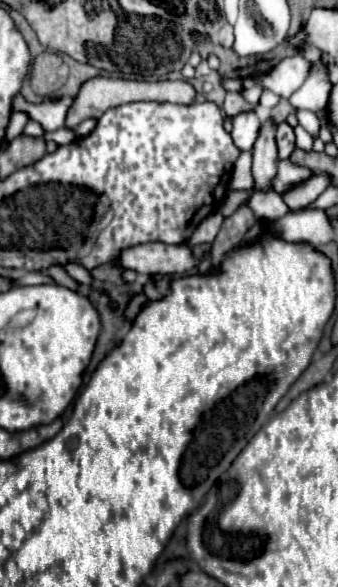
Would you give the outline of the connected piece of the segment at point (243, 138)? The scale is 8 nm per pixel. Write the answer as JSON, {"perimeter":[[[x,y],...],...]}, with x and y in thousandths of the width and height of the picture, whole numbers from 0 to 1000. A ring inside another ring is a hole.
{"perimeter":[[[725,191],[707,194],[701,201],[683,201],[689,208],[689,242],[701,252],[713,256],[743,256],[754,239],[766,235],[766,221],[772,221],[772,208],[760,201],[754,191]]]}

